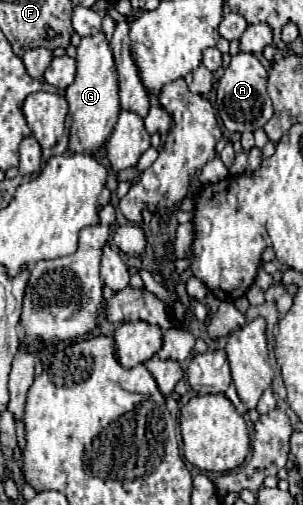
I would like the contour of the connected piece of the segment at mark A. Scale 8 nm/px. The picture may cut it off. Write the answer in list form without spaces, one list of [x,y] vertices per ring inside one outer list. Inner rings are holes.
[[[238,53],[232,57],[230,65],[224,69],[224,75],[218,81],[216,89],[216,103],[218,103],[218,113],[224,123],[224,127],[234,133],[244,133],[244,131],[256,131],[264,127],[270,117],[274,115],[270,95],[266,91],[266,81],[268,81],[268,71],[262,67],[262,63],[252,55],[252,53]]]

